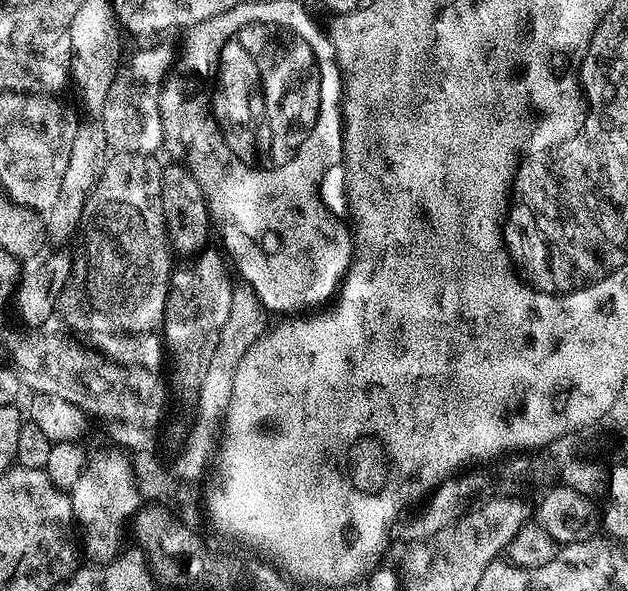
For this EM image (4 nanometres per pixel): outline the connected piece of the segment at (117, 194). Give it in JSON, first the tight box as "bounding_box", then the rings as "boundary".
{"bounding_box":[57,153,176,336],"boundary":[[[115,153],[109,159],[104,172],[99,176],[98,182],[92,188],[88,200],[82,209],[82,224],[80,227],[80,238],[82,234],[82,251],[74,258],[74,267],[70,270],[70,278],[62,289],[58,298],[57,313],[74,330],[79,330],[82,336],[89,336],[92,331],[108,332],[112,334],[148,334],[155,332],[161,327],[162,321],[166,319],[166,305],[170,299],[170,279],[176,269],[175,255],[172,253],[170,244],[170,233],[166,231],[166,217],[162,207],[162,172],[163,163],[158,163],[157,157],[149,154],[119,154]]]}

